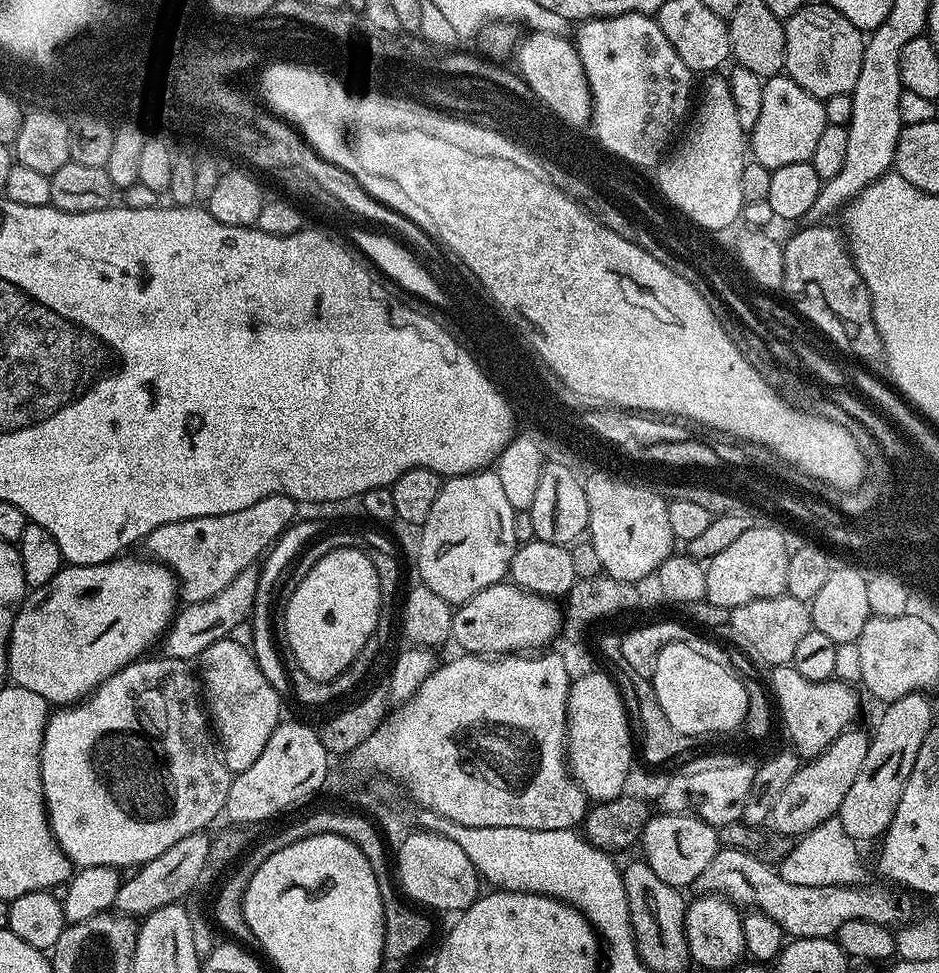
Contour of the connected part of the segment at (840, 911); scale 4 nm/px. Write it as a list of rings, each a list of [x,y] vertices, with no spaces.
[[[724,846],[717,851],[716,857],[702,870],[694,888],[700,894],[715,894],[730,900],[744,910],[755,910],[774,918],[778,926],[789,936],[802,938],[832,938],[840,931],[845,922],[865,920],[878,922],[882,926],[904,926],[913,919],[916,910],[906,896],[896,897],[884,888],[834,886],[793,886],[780,876],[764,860],[756,857],[752,850]]]

